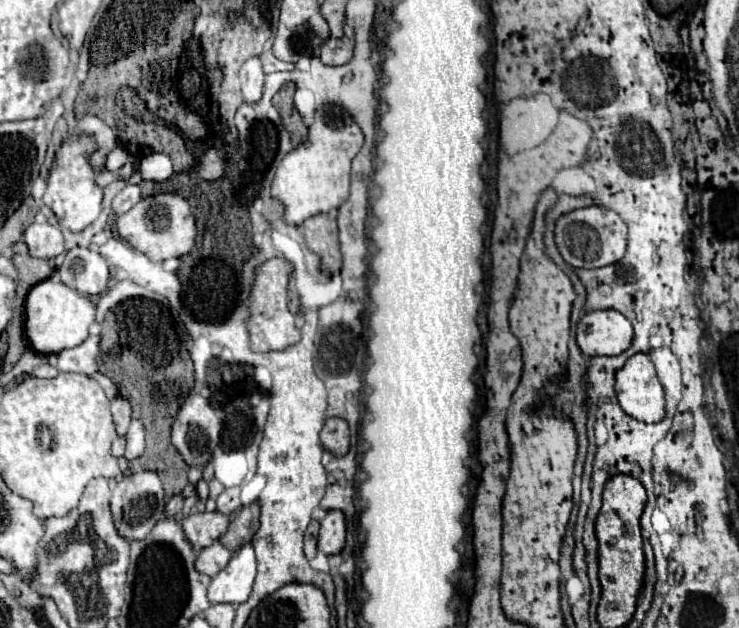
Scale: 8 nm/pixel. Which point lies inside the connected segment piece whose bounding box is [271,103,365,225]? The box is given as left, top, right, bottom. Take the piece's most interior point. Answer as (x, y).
(314, 178)

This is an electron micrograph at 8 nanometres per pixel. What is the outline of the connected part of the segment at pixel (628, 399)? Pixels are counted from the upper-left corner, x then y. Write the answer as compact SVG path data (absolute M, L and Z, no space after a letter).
M633 355L615 377L621 409L637 421L659 423L665 419L665 391L649 355Z

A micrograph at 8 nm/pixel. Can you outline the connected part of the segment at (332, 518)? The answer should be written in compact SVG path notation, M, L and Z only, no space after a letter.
M329 511L327 517L321 521L319 531L319 551L333 555L345 547L345 533L347 533L347 519L343 511Z

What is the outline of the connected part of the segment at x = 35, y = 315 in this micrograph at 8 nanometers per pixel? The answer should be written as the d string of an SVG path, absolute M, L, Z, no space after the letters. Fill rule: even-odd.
M49 277L49 281L41 281L41 285L35 285L25 301L25 335L29 339L29 345L37 353L59 353L61 349L69 349L79 345L89 337L91 327L95 325L97 317L97 303L77 293L75 289L67 287L59 281L59 277Z

